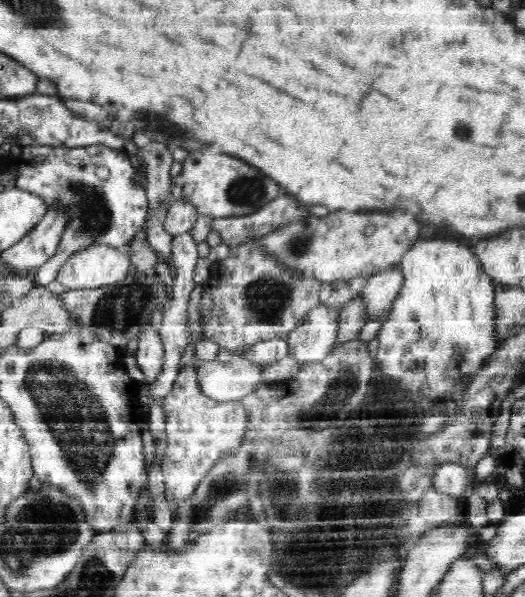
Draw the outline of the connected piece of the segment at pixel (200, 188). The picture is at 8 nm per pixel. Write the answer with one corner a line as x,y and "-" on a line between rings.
212,150
190,153
182,162
182,172
171,178
171,198
193,206
198,216
242,216
260,210
278,196
278,186
256,168

